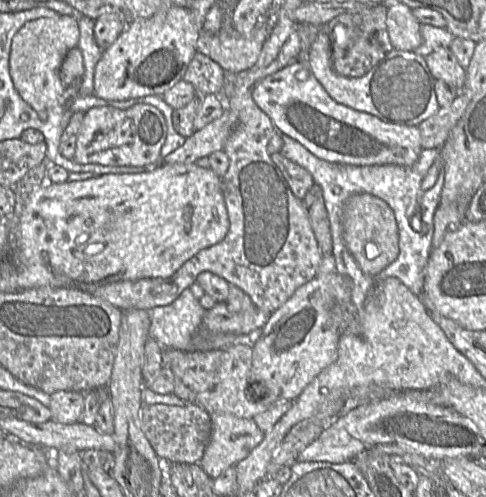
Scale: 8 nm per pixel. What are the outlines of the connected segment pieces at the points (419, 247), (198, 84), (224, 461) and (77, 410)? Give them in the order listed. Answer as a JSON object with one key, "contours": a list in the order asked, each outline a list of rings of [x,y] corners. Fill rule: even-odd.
{"contours":[[[[281,134],[281,137],[283,139],[283,145],[280,153],[287,159],[306,169],[312,175],[314,183],[322,188],[325,207],[330,222],[336,271],[347,276],[352,281],[351,300],[356,308],[363,307],[375,285],[388,277],[398,278],[414,295],[420,297],[424,291],[425,267],[433,250],[433,230],[429,230],[429,224],[420,225],[420,222],[424,223],[424,219],[419,221],[420,200],[424,199],[424,193],[427,191],[422,189],[422,181],[437,159],[437,154],[440,153],[440,149],[422,149],[418,160],[410,166],[352,166],[319,159],[292,138],[284,134]],[[359,193],[369,193],[384,200],[393,210],[398,225],[398,257],[375,276],[366,274],[360,268],[348,250],[343,238],[342,217],[344,204],[352,195]]],[[[196,51],[190,61],[183,80],[192,84],[201,96],[217,94],[225,82],[225,70],[205,54]]],[[[212,414],[210,441],[199,461],[201,468],[212,479],[245,459],[264,439],[253,419],[231,414]]],[[[58,390],[50,395],[49,409],[54,421],[72,424],[80,421],[84,409],[84,393]]]]}

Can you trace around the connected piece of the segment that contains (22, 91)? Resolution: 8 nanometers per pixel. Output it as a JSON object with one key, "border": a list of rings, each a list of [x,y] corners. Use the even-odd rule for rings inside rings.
{"border":[[[62,14],[31,20],[26,22],[12,39],[9,73],[14,88],[19,96],[38,114],[40,120],[45,120],[47,114],[61,115],[64,113],[64,104],[67,103],[64,94],[68,88],[62,84],[59,71],[67,52],[78,46],[80,32],[77,20],[78,18]]]}

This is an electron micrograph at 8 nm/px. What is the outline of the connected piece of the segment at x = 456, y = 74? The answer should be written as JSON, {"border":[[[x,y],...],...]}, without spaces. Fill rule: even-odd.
{"border":[[[440,47],[425,56],[426,63],[433,77],[443,80],[450,86],[463,89],[466,81],[466,69],[458,62],[449,47]]]}

